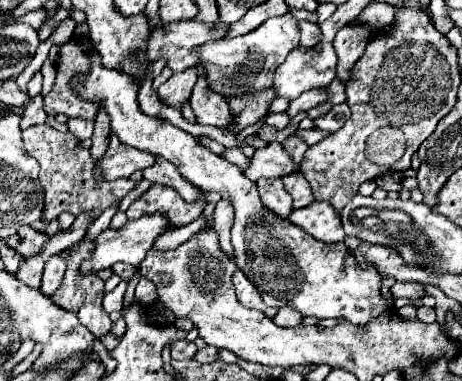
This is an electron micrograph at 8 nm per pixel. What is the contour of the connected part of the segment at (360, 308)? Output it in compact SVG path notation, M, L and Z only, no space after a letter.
M91 39L81 41L79 45L89 55L91 71L75 75L71 79L71 87L77 95L97 103L107 111L111 119L111 131L119 137L119 141L129 147L165 157L195 187L203 191L217 191L221 199L233 205L235 223L231 229L231 243L235 249L235 263L259 289L267 307L293 307L301 315L311 315L317 319L345 319L355 327L365 327L371 319L377 319L393 309L381 295L381 275L375 271L373 263L357 263L353 255L349 255L345 243L327 245L293 225L289 219L273 217L261 203L257 185L249 181L237 165L211 153L207 147L199 145L193 135L173 127L169 121L161 117L149 117L141 111L137 103L139 87L147 77L157 77L163 71L166 59L149 63L143 77L133 77L103 67L101 55Z

